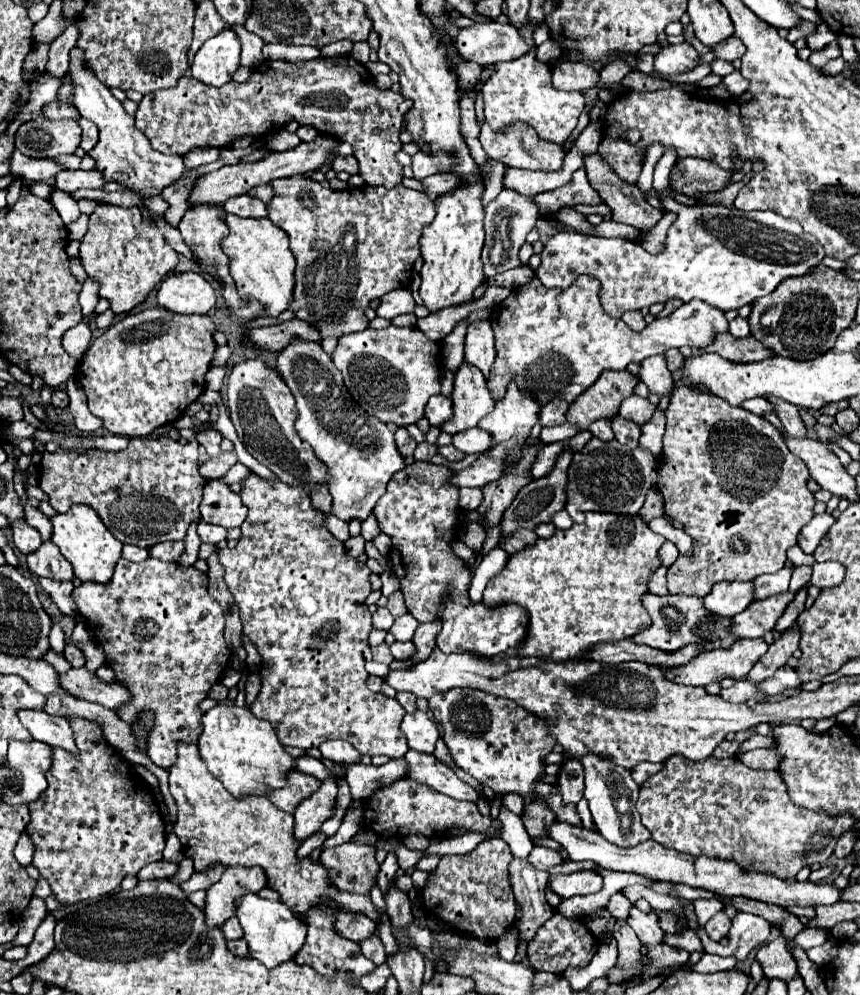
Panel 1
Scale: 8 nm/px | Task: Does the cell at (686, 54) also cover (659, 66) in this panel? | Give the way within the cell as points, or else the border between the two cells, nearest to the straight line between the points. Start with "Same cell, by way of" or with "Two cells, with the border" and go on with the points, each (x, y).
Same cell, by way of (672, 58)

